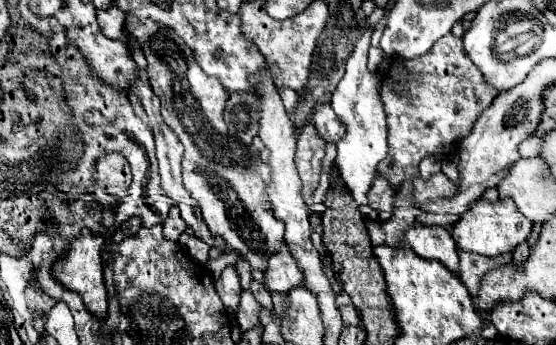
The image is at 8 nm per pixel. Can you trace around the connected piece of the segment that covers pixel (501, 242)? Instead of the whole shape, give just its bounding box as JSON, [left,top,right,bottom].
[452,198,532,256]

